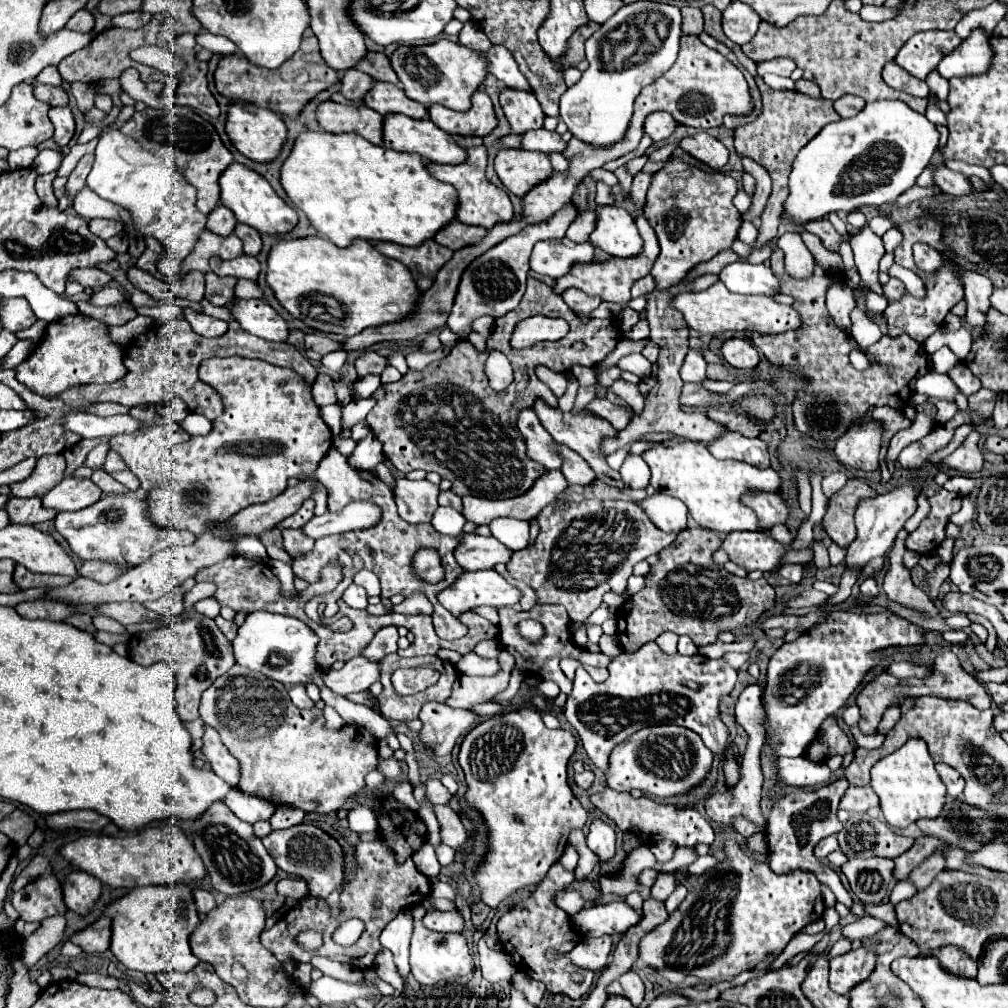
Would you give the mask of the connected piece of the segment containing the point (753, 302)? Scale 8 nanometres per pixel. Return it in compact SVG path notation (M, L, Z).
M720 280L706 290L678 292L672 298L672 308L680 310L684 314L684 320L688 322L688 326L692 330L698 330L700 334L720 334L726 330L734 330L734 332L752 330L752 332L760 332L760 334L778 334L778 332L794 330L802 324L798 312L792 306L778 304L768 296L734 294Z

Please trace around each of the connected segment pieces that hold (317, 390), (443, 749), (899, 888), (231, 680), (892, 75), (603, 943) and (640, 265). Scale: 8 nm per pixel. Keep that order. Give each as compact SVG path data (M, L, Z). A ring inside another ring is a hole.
M318 374L316 382L312 384L312 396L318 406L326 406L334 402L334 380L328 374Z
M426 702L420 710L420 720L424 724L420 740L436 756L446 756L464 738L464 734L480 722L480 716L476 712L450 708L440 702Z
M898 882L898 884L894 886L892 894L890 894L890 904L896 906L898 902L912 898L914 894L916 894L916 888L914 888L910 882Z
M234 666L224 676L220 676L208 690L204 690L200 700L200 716L212 726L224 746L240 762L240 784L238 790L264 798L272 804L292 804L304 812L330 814L348 806L364 790L364 778L378 758L378 740L364 728L348 724L338 732L324 730L324 714L318 708L300 710L288 698L288 688L264 674L244 670L244 666Z
M888 62L882 70L882 78L888 86L892 86L894 90L902 90L902 92L908 92L912 96L920 96L920 98L926 98L928 96L928 86L924 80L918 80L914 78L912 74L908 74L904 68L900 68L898 64L894 62Z
M600 936L596 940L582 940L582 942L578 942L574 946L574 950L568 952L566 956L578 968L600 972L604 966L608 966L610 950L612 950L610 936Z
M634 214L634 222L636 222L636 228L644 240L644 246L642 246L642 252L636 256L636 258L608 258L604 262L590 262L590 264L576 264L566 276L558 278L556 280L556 286L554 286L554 292L560 294L564 292L566 288L578 288L582 292L586 292L588 296L598 296L602 300L608 300L608 302L618 302L618 304L626 304L630 300L630 286L646 276L650 270L652 270L652 264L654 260L658 258L658 240L656 240L656 234L654 230L650 228L650 224L646 222L646 218L642 214Z

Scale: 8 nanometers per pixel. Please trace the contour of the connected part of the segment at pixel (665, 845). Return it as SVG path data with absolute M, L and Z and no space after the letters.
M662 840L662 842L656 842L656 844L652 844L652 846L650 846L650 850L652 850L652 854L656 856L656 860L658 860L660 864L666 864L668 860L672 860L676 846L674 846L674 842Z

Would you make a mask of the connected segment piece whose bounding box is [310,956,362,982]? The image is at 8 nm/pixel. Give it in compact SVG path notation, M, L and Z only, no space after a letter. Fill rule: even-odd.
M312 956L310 962L314 968L318 968L324 974L338 978L342 982L362 982L362 970L354 968L350 964L338 964L338 962L332 962L328 958L320 958L320 956Z

